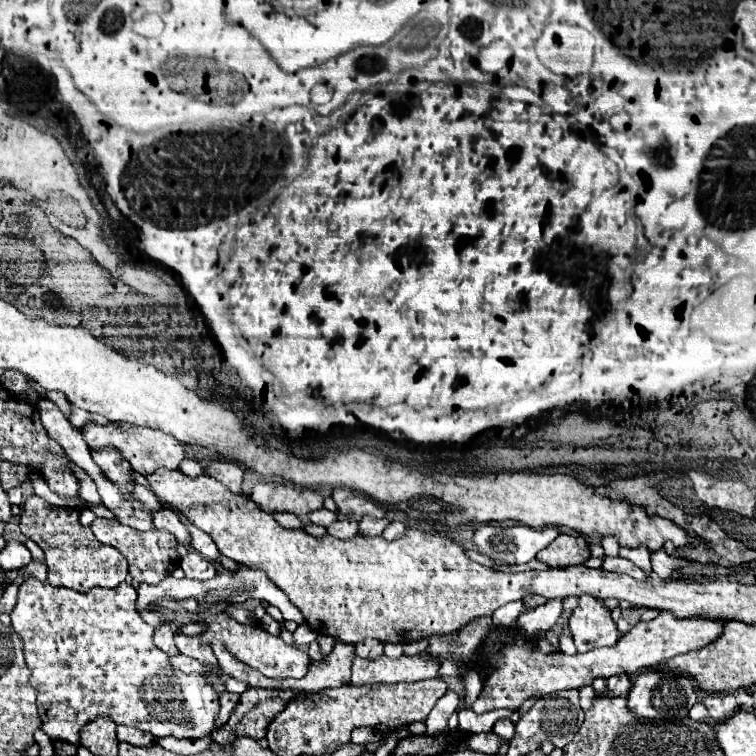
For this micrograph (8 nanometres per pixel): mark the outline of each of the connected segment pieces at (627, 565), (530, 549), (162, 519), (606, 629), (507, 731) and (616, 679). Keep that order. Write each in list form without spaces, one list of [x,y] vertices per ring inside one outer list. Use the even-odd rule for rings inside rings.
[[[605,558],[605,562],[603,562],[603,570],[607,570],[607,572],[617,572],[617,574],[629,574],[629,576],[633,576],[635,580],[647,580],[649,576],[641,570],[641,568],[637,568],[633,562],[629,562],[629,560],[625,560],[625,558]]]
[[[523,524],[501,528],[501,526],[479,526],[475,530],[475,544],[479,552],[507,562],[507,564],[525,564],[531,562],[539,550],[547,548],[555,536],[557,528],[529,528]]]
[[[169,508],[157,510],[157,512],[153,514],[153,524],[155,524],[155,528],[165,528],[165,530],[169,530],[169,532],[177,538],[179,544],[191,546],[189,532],[187,532],[187,528],[181,524],[179,516],[177,516],[173,510],[169,510]]]
[[[589,594],[579,596],[579,606],[569,618],[569,630],[579,652],[599,646],[613,646],[619,640],[619,630],[603,600]]]
[[[501,718],[501,720],[495,722],[495,730],[493,732],[499,734],[501,738],[505,738],[505,740],[511,740],[513,734],[515,734],[515,726],[513,726],[513,722],[509,718]]]
[[[621,674],[621,676],[611,676],[611,678],[607,680],[607,688],[609,688],[609,692],[611,692],[613,696],[621,696],[621,694],[627,694],[627,692],[629,692],[631,680],[629,680],[629,676],[625,676],[625,674]]]

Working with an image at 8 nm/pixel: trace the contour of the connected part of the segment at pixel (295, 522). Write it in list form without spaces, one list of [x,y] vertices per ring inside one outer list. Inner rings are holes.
[[[287,512],[273,514],[273,518],[275,518],[275,520],[277,520],[281,526],[285,526],[285,528],[301,528],[301,526],[303,526],[303,522],[301,522],[297,516],[287,514]]]

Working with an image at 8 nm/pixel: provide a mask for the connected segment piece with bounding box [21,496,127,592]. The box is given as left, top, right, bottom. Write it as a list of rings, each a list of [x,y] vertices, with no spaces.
[[[29,496],[23,504],[23,514],[21,514],[21,532],[39,544],[39,548],[45,552],[45,560],[47,560],[47,580],[53,586],[63,586],[63,588],[71,588],[77,592],[87,592],[95,586],[103,586],[103,588],[115,588],[121,582],[125,582],[127,578],[127,560],[125,556],[121,556],[121,552],[117,548],[105,546],[101,544],[95,536],[91,526],[83,526],[79,522],[79,510],[71,510],[71,508],[59,508],[49,504],[47,500],[39,498],[39,496]]]

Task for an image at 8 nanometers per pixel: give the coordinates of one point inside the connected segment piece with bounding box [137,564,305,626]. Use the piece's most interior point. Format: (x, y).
(172, 601)

